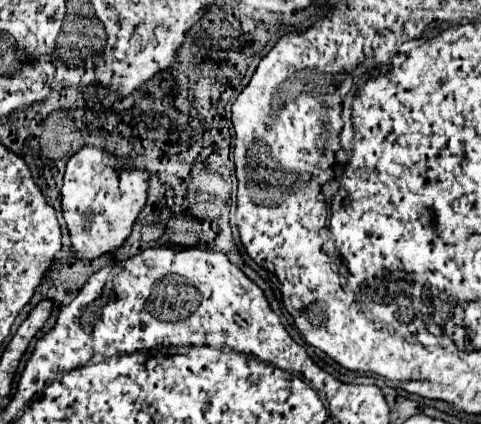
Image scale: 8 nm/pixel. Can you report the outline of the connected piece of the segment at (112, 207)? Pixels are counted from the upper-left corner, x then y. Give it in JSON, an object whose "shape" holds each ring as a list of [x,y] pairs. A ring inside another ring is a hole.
{"shape":[[[85,144],[69,158],[61,186],[61,212],[75,258],[93,260],[123,246],[147,204],[149,174],[147,168],[127,166],[123,160],[111,158],[103,148],[91,144]]]}

